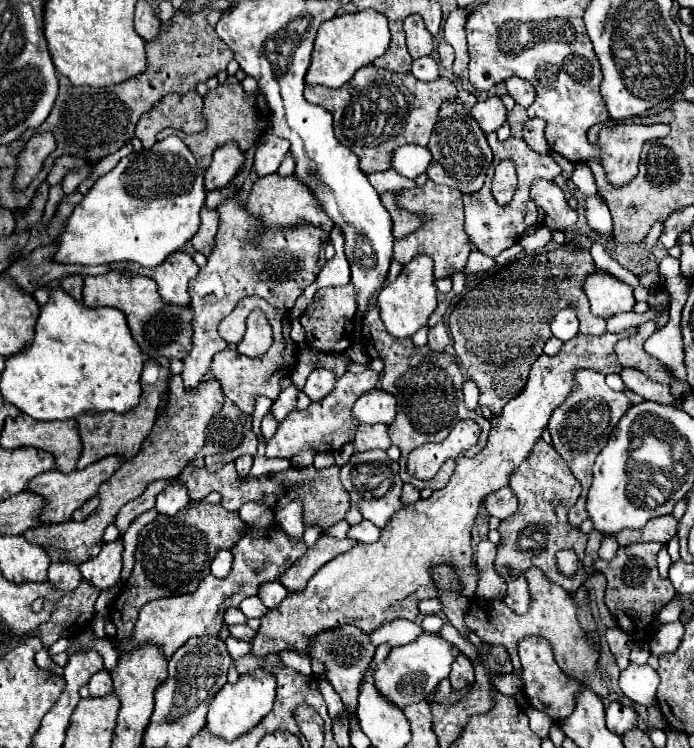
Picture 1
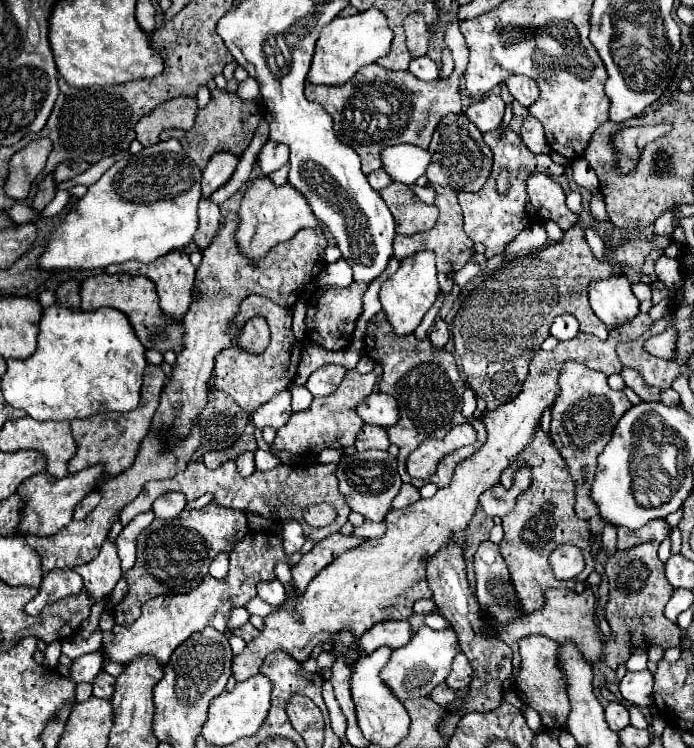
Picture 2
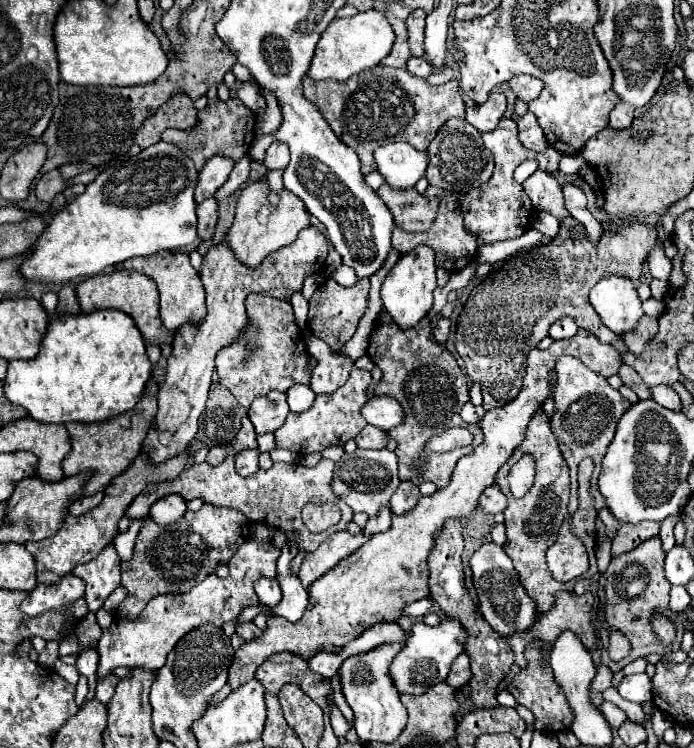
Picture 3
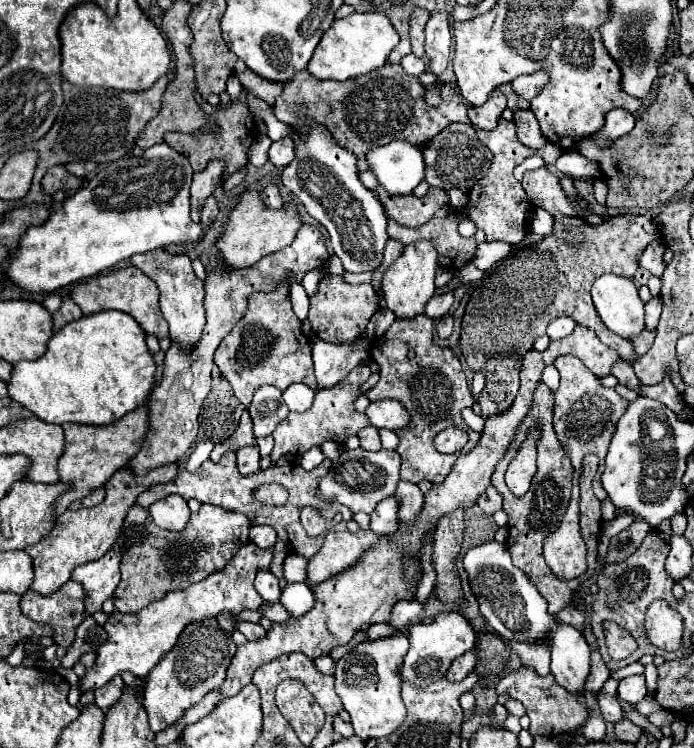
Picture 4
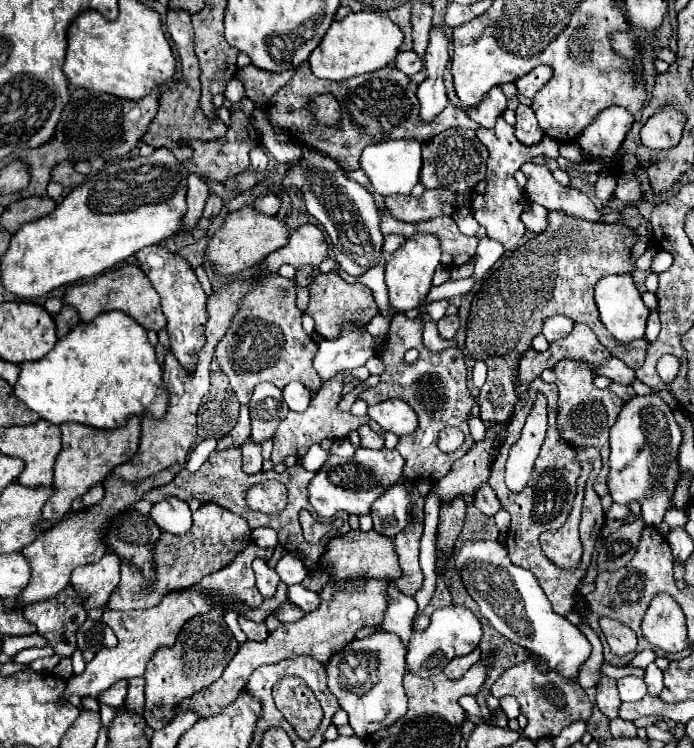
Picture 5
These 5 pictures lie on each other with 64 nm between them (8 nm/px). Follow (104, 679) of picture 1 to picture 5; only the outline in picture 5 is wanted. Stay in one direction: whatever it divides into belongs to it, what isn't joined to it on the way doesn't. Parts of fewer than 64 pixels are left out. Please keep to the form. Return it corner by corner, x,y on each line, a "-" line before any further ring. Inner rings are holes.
118,680
112,688
102,692
98,702
100,704
110,704
110,706
122,706
126,694
128,694
128,680

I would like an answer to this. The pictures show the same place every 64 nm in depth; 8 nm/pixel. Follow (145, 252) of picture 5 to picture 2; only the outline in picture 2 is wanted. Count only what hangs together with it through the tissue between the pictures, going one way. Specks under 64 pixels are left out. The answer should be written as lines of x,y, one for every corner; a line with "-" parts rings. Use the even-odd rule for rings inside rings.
168,252
168,256
162,256
160,260
154,260
154,264
140,264
140,262
124,262
106,268
106,272
128,272
128,274
144,274
146,278
152,278
152,282
158,288
160,296
160,306
166,318
170,320
182,320
184,314
188,312
190,304
196,300
194,294
194,280
196,280
196,268
190,264
188,254
184,252

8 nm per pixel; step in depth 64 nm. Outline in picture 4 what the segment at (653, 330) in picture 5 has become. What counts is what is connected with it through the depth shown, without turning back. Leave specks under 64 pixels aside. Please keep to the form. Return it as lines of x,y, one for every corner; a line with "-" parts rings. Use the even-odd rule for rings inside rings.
652,298
652,300
646,304
646,328
648,328
648,330
656,330
660,312
662,312
660,300
658,300
658,298

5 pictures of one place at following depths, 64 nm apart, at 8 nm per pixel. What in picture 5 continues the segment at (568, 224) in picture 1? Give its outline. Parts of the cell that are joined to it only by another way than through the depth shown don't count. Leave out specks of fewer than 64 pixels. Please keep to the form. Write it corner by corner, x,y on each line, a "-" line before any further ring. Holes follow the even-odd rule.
526,162
520,170
528,176
526,194
532,202
542,204
546,210
562,210
590,222
602,220
602,212
594,206
594,202
580,190
556,182
548,166

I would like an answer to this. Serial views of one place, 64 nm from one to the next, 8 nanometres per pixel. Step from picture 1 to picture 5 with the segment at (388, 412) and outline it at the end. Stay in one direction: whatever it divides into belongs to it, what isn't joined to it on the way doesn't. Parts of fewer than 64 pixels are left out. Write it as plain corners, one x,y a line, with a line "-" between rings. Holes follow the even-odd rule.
384,400
368,408
368,416
380,424
384,432
392,432
396,436
408,436
416,432
418,420
416,412
404,400

